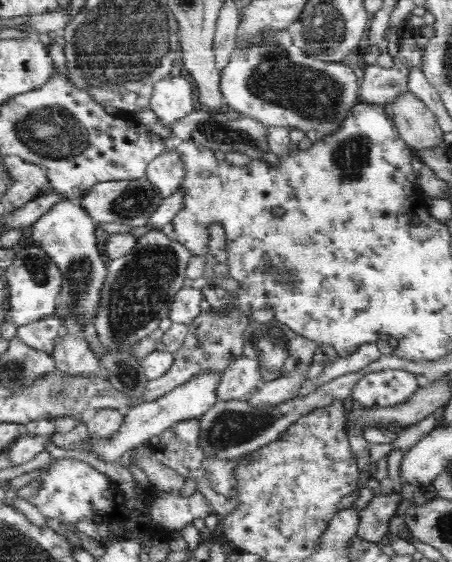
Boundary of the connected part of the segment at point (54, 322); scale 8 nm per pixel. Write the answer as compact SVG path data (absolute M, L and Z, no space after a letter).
M52 315L18 327L16 334L32 348L52 353L63 328L62 319L58 315Z

